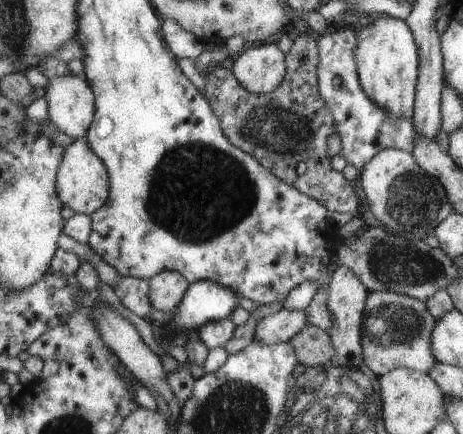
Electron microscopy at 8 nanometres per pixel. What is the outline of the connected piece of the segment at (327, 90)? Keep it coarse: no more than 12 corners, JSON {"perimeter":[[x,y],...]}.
{"perimeter":[[351,24],[319,35],[318,84],[339,155],[362,170],[389,148],[414,154],[413,119],[368,98]]}

